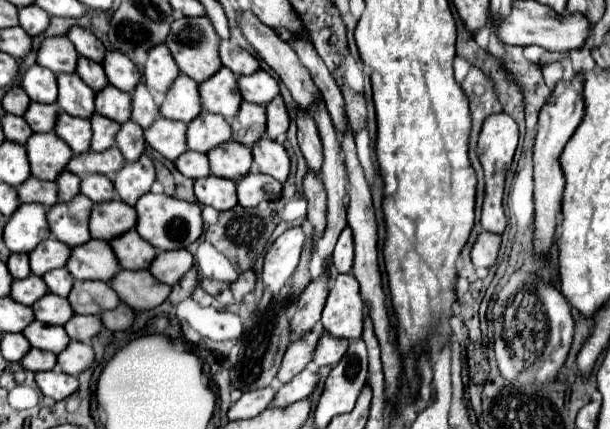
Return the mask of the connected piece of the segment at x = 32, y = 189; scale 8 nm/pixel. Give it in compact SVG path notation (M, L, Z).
M29 176L19 188L17 188L21 202L39 202L43 206L51 206L57 202L57 186L55 182L41 180L35 176Z

